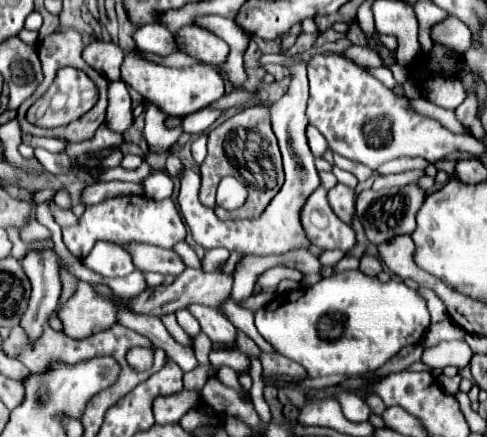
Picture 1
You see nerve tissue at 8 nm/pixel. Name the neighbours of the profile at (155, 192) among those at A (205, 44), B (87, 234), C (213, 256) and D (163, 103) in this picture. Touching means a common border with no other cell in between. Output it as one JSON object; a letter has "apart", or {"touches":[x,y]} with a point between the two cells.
{"A":"apart","B":{"touches":[157,199]},"C":"apart","D":"apart"}

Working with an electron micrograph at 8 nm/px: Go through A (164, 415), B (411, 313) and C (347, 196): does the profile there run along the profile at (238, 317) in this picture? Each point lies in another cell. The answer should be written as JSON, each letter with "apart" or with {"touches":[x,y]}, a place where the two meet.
{"A":"apart","B":{"touches":[261,335]},"C":"apart"}

